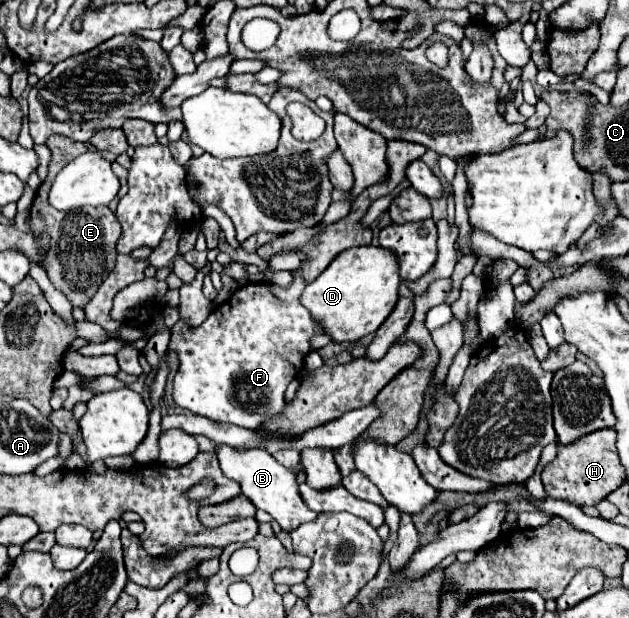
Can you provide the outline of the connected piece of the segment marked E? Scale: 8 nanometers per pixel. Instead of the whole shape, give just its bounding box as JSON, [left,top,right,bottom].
[31,135,121,307]

